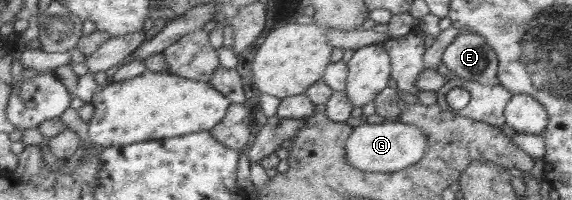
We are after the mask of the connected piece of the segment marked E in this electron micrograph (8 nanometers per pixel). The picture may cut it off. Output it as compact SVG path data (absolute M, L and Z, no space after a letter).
M460 32L445 47L440 61L459 79L493 86L496 81L497 58L495 52L480 35Z

